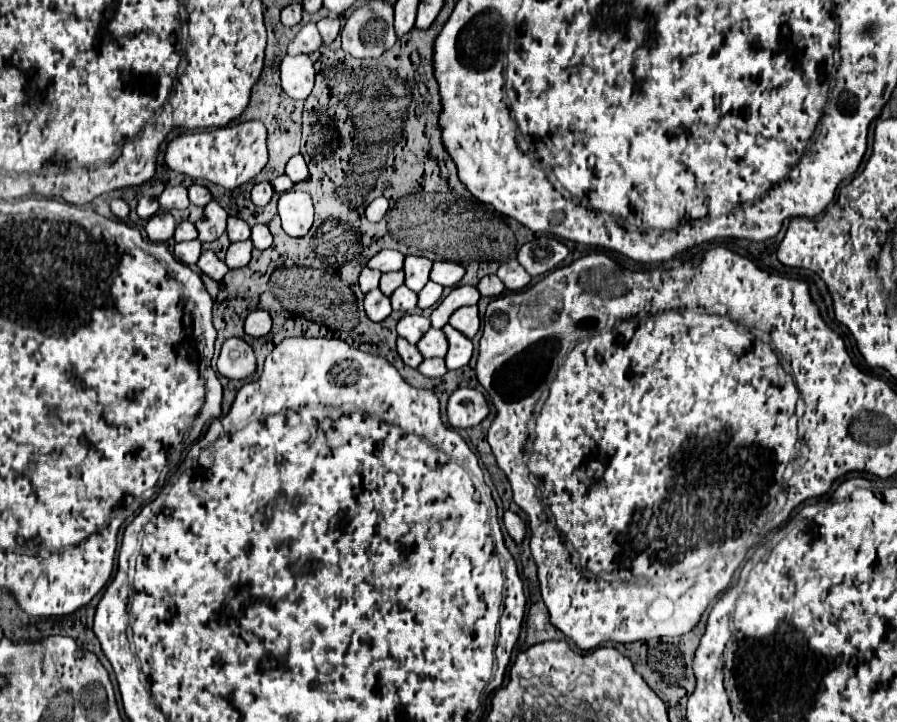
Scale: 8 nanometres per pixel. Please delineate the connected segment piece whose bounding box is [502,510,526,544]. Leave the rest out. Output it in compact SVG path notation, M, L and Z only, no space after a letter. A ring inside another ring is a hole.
M510 510L504 512L504 518L502 518L502 520L504 520L504 526L506 526L508 534L514 538L516 544L520 544L522 538L524 538L524 534L526 534L526 526L524 526L524 522L522 522L514 512L510 512Z

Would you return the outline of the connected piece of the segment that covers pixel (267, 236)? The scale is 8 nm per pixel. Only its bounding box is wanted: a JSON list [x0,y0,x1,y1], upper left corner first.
[252,224,272,250]

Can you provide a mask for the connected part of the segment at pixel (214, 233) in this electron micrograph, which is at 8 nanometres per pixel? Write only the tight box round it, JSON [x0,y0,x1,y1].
[196,200,228,242]

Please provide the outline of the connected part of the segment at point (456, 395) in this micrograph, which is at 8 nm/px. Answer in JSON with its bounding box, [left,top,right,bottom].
[446,388,488,428]

